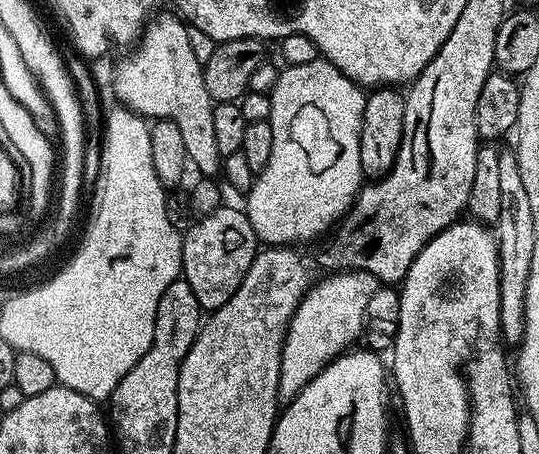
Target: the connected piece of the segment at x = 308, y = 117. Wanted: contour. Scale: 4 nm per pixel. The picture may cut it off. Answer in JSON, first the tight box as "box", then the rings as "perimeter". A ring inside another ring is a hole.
{"box":[244,59,367,247],"perimeter":[[[319,59],[312,63],[300,63],[299,65],[286,65],[281,70],[276,79],[276,87],[270,94],[270,119],[272,127],[272,156],[268,159],[268,167],[264,167],[262,173],[257,174],[254,178],[254,185],[250,192],[245,194],[244,212],[248,220],[252,223],[254,233],[257,235],[259,242],[266,247],[298,247],[303,243],[301,241],[314,241],[321,233],[329,234],[335,228],[337,222],[346,216],[346,212],[354,203],[359,189],[364,184],[364,174],[360,167],[360,131],[362,130],[362,120],[364,119],[364,103],[367,94],[363,86],[358,85],[344,71],[336,68],[332,62]]]}

